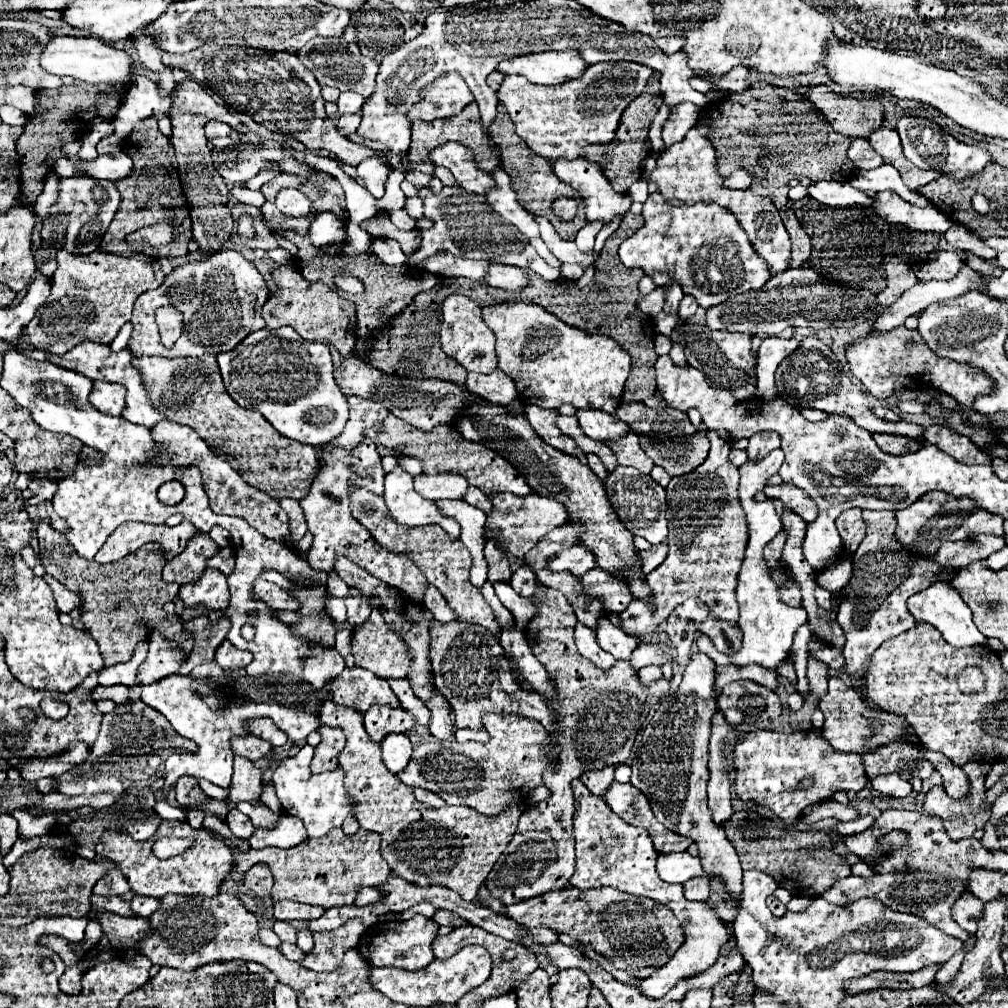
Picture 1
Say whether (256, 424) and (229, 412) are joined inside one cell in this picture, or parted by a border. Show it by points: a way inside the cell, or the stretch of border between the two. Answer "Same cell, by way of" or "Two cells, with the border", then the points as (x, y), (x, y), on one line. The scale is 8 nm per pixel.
Same cell, by way of (243, 420)

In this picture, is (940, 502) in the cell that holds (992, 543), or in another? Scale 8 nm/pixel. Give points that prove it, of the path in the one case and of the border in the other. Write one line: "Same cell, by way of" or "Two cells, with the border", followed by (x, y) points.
Two cells, with the border (935, 556), (938, 549), (948, 541), (961, 541), (979, 534), (1003, 536)

